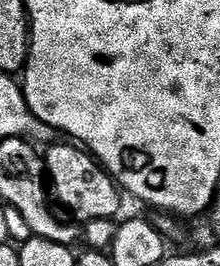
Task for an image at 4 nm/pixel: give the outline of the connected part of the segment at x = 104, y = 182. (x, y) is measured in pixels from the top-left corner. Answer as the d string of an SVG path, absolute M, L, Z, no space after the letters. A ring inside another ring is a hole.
M54 144L44 152L44 163L53 195L55 192L59 202L64 207L71 208L76 215L82 216L83 221L115 219L119 215L117 212L122 208L124 196L114 177L89 151L70 144Z

